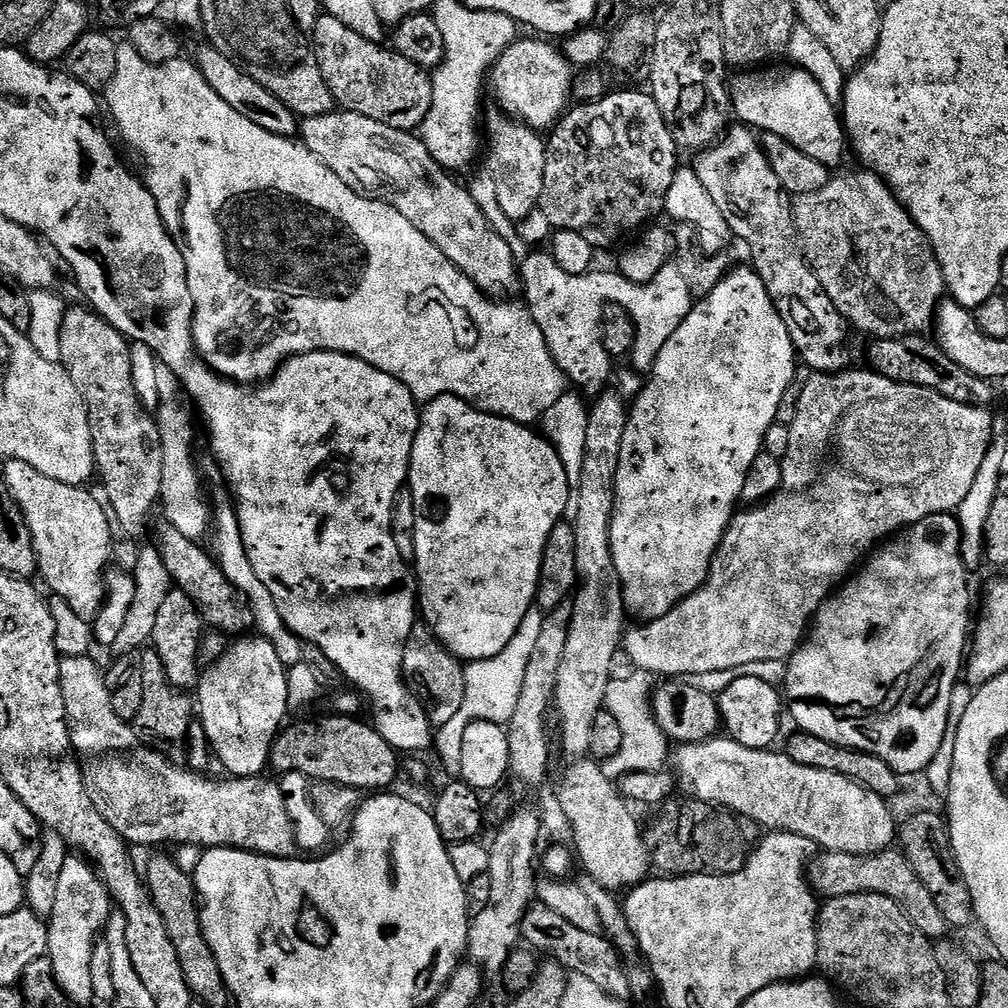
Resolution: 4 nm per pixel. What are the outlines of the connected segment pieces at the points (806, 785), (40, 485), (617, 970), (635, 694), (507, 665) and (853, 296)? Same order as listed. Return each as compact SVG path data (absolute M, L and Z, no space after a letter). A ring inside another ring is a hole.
M713 738L701 744L682 744L671 753L670 768L679 787L692 792L688 794L695 799L742 814L760 825L761 829L798 834L806 838L809 845L825 852L869 856L893 847L898 836L898 820L892 817L885 797L866 790L850 778L842 778L842 774L798 766L798 762L784 755L783 751L747 749L734 739L720 739Z
M5 460L2 468L2 483L15 498L32 535L39 579L44 579L49 593L62 597L78 618L92 622L105 600L104 577L112 564L114 524L105 505L96 501L87 487L46 478L26 462Z
M539 900L531 904L523 916L520 931L523 943L529 949L535 950L541 957L561 964L569 974L590 978L590 982L594 982L598 990L610 994L615 1000L628 1002L631 1001L630 998L633 999L626 961L608 936L589 934L588 931L581 930Z
M636 670L631 674L633 676L624 676L621 680L620 677L613 678L608 684L604 699L604 708L615 718L618 727L622 730L622 750L602 764L604 773L613 778L631 772L661 771L670 756L670 741L658 726L656 719L652 717L650 693L654 688L654 684L651 684L653 681L646 672Z
M532 607L526 618L522 618L522 626L518 626L514 638L510 638L502 654L494 654L494 658L471 661L465 667L466 698L462 698L462 707L434 736L434 752L440 755L441 762L453 774L459 773L462 766L462 738L465 737L466 728L471 723L492 722L506 726L510 718L514 718L518 697L522 695L522 682L526 679L526 662L530 662L530 654L538 643L545 615L541 608Z
M860 170L857 176L833 175L828 184L822 186L822 190L814 190L814 194L795 197L792 216L796 219L796 235L804 259L811 266L812 273L816 275L818 282L822 282L822 290L826 290L830 302L834 302L834 306L844 315L844 319L855 331L857 328L858 331L865 332L868 338L877 340L897 340L903 336L918 336L927 333L927 328L929 330L933 327L934 321L937 319L937 307L946 296L944 275L940 269L940 263L934 254L931 242L926 238L926 234L912 221L912 215L901 206L891 188L879 176L867 170Z

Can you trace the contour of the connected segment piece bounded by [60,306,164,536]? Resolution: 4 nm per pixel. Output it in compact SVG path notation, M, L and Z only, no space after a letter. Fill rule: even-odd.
M69 307L64 313L60 363L70 374L74 386L78 386L78 394L82 394L84 403L88 406L88 425L92 431L92 453L96 459L98 480L100 476L101 482L104 483L105 497L103 496L103 499L119 531L121 528L128 536L140 536L148 524L148 515L151 514L152 507L155 504L157 507L161 503L164 441L160 435L159 423L154 419L153 413L141 404L134 390L132 350L129 341L117 328L110 326L110 322L106 322L97 312L93 312L91 307L83 307Z

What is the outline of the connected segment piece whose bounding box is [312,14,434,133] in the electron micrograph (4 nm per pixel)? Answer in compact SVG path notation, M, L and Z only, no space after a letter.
M327 14L317 15L312 46L322 78L326 78L326 86L330 86L343 111L357 112L374 118L374 122L382 122L382 126L410 133L415 133L426 114L430 114L430 102L434 98L431 75L391 47L378 46L362 38L362 34L354 34L350 26L342 26L336 16Z

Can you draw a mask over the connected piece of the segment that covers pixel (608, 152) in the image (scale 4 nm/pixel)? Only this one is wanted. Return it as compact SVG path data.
M609 91L603 100L577 103L575 107L573 107L571 111L569 111L567 115L561 119L560 123L557 124L556 127L551 131L551 134L546 140L546 147L548 150L548 153L546 154L546 182L544 183L544 189L542 190L539 211L541 213L544 212L545 218L553 224L553 229L561 232L582 234L582 238L586 238L586 242L590 242L592 249L600 250L600 248L608 248L611 246L611 244L618 243L623 236L628 236L631 234L631 232L637 231L636 233L639 233L641 229L643 229L645 226L651 225L653 221L655 221L652 220L655 218L655 216L663 217L665 215L667 194L670 191L671 183L674 182L675 174L678 169L678 163L676 163L678 147L674 138L672 137L671 130L667 126L666 118L663 117L662 111L660 111L658 108L655 98L647 91Z

